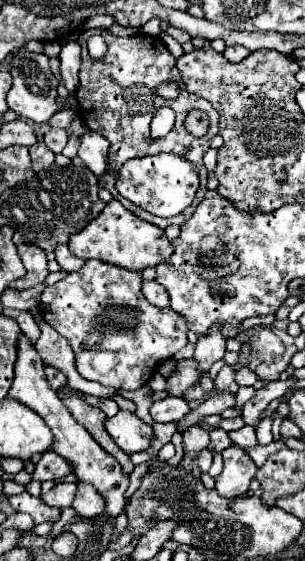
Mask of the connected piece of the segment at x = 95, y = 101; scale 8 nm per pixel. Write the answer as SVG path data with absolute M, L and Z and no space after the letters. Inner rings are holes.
M85 30L79 34L77 42L83 48L83 64L81 64L81 72L79 72L79 90L77 90L77 102L79 102L79 116L83 118L83 122L89 126L89 130L99 132L101 136L105 136L111 142L109 148L109 170L99 178L99 186L107 188L111 194L115 190L115 178L119 174L121 164L125 164L131 158L139 158L139 156L153 156L159 152L173 152L179 154L183 158L187 158L189 162L193 162L199 170L199 192L195 196L195 202L185 208L179 216L173 218L155 218L149 212L145 212L147 222L159 226L159 228L167 228L169 224L177 224L181 226L183 222L187 222L193 214L193 210L197 208L197 204L205 198L207 192L207 170L203 164L203 154L209 150L209 142L211 138L219 132L219 114L217 110L203 98L197 98L195 94L189 94L185 90L185 82L181 78L181 72L175 66L175 58L171 56L171 52L167 50L167 46L163 44L163 40L159 36L147 36L147 34L135 34L135 36L127 36L127 38L119 38L109 34L107 30ZM93 34L101 34L107 42L107 54L101 60L91 60L87 54L87 38ZM163 82L177 82L181 86L181 94L177 100L163 100L161 96L155 94L157 86ZM161 106L169 106L175 110L177 120L173 130L165 136L165 138L157 138L151 140L149 134L149 124L151 118L155 114L157 108ZM199 108L205 110L211 118L211 128L209 134L205 138L195 138L191 136L185 126L183 120L189 114L189 110Z

